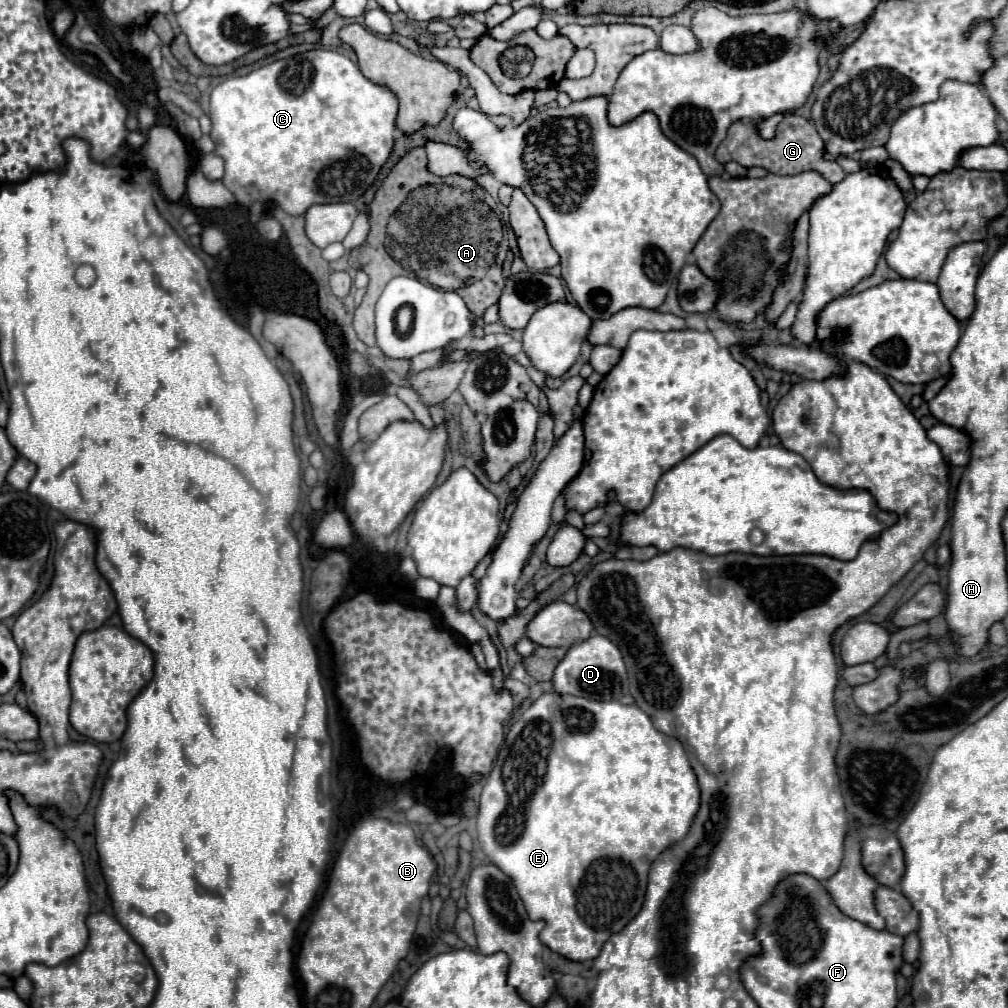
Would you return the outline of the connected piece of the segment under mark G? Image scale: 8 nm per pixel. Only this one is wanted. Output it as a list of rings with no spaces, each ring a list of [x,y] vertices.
[[[785,114],[783,122],[777,126],[777,134],[773,140],[763,140],[751,122],[743,122],[743,120],[733,122],[727,132],[727,138],[717,148],[715,158],[721,164],[735,160],[737,164],[741,164],[745,168],[761,166],[761,168],[767,168],[769,172],[779,174],[779,176],[793,176],[793,174],[805,172],[805,170],[817,170],[831,184],[837,184],[845,178],[845,170],[837,162],[823,160],[823,150],[819,148],[819,134],[817,134],[813,122],[805,120],[797,114]]]

